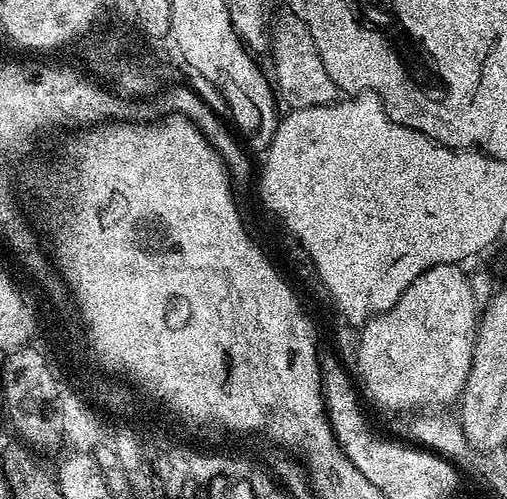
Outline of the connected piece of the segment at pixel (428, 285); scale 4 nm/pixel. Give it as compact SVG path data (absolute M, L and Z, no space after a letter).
M456 263L435 265L427 269L427 273L415 277L415 281L407 285L403 297L399 297L399 301L395 301L391 309L365 320L360 328L359 338L355 343L356 374L367 399L369 394L370 401L379 410L421 413L426 409L444 408L444 403L449 403L452 399L453 402L460 400L467 373L471 369L479 322L479 309L475 305L469 284L470 276L461 270Z

